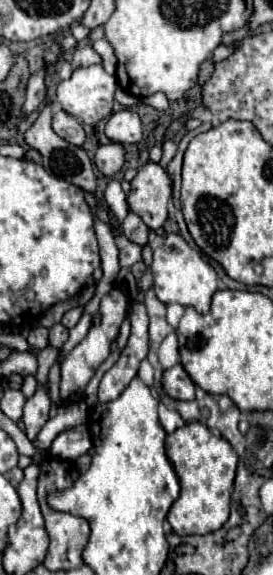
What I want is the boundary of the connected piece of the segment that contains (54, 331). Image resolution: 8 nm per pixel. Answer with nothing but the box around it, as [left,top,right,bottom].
[49,324,69,348]

